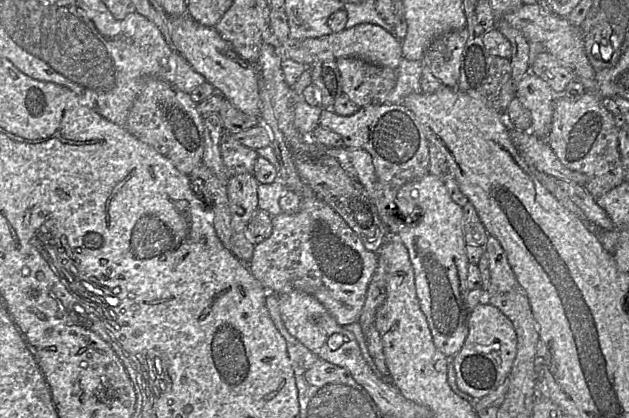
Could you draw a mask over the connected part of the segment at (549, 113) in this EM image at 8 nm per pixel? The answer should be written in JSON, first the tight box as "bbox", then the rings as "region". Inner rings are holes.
{"bbox":[515,72,556,139],"region":[[[529,72],[517,84],[515,96],[530,111],[529,132],[546,139],[552,126],[556,94],[544,80]]]}

